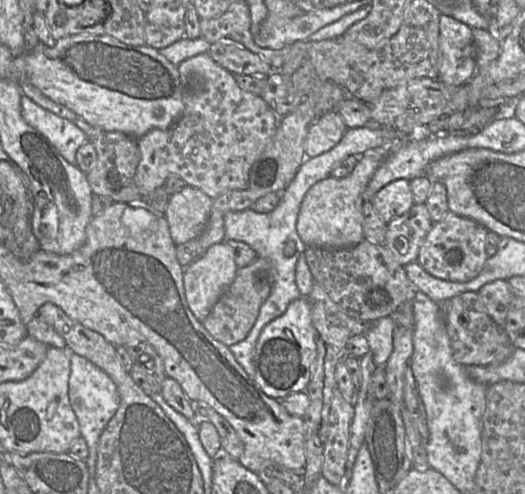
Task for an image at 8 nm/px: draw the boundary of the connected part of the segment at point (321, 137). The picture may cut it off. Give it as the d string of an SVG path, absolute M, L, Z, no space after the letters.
M329 111L317 117L310 125L305 139L306 157L316 157L337 145L348 127L336 111Z

